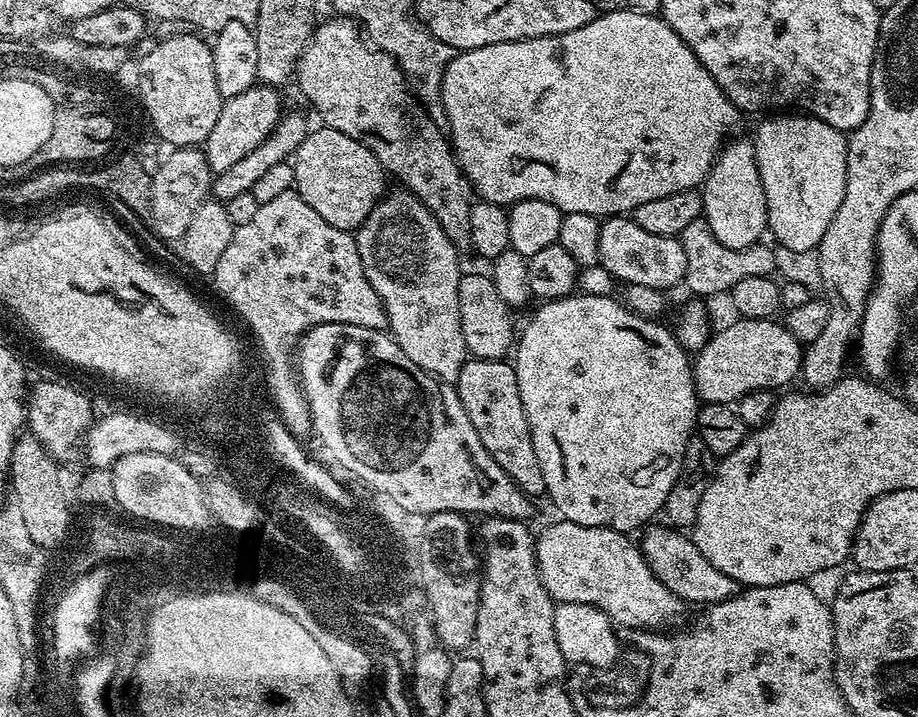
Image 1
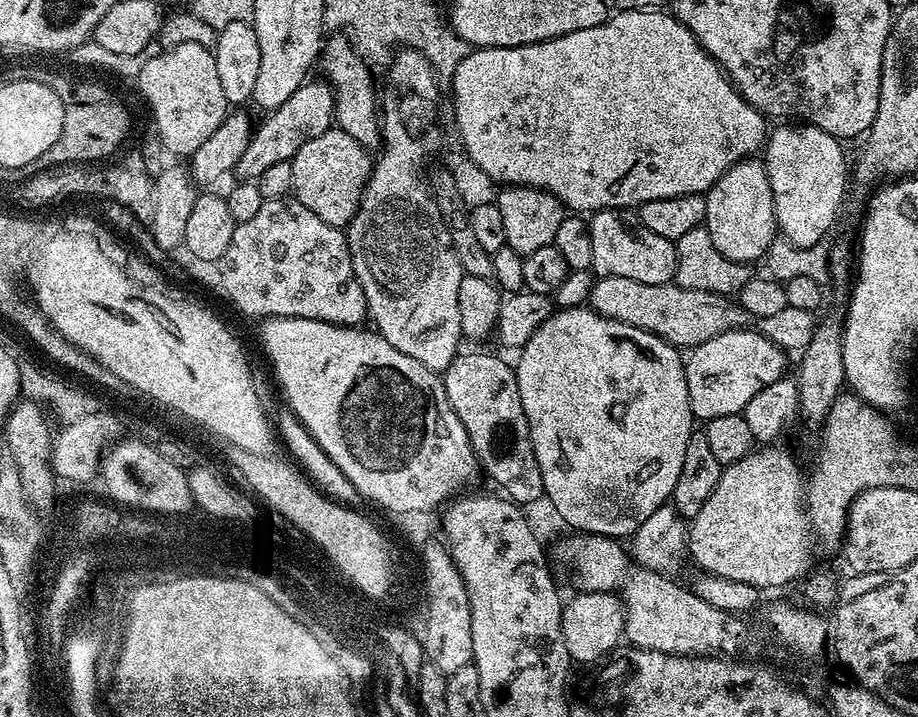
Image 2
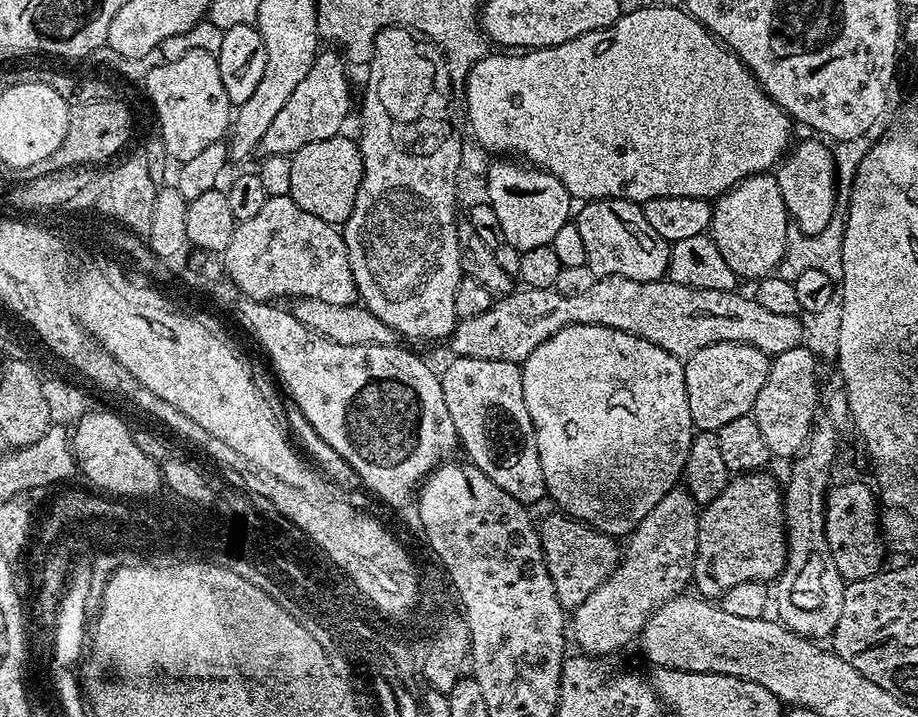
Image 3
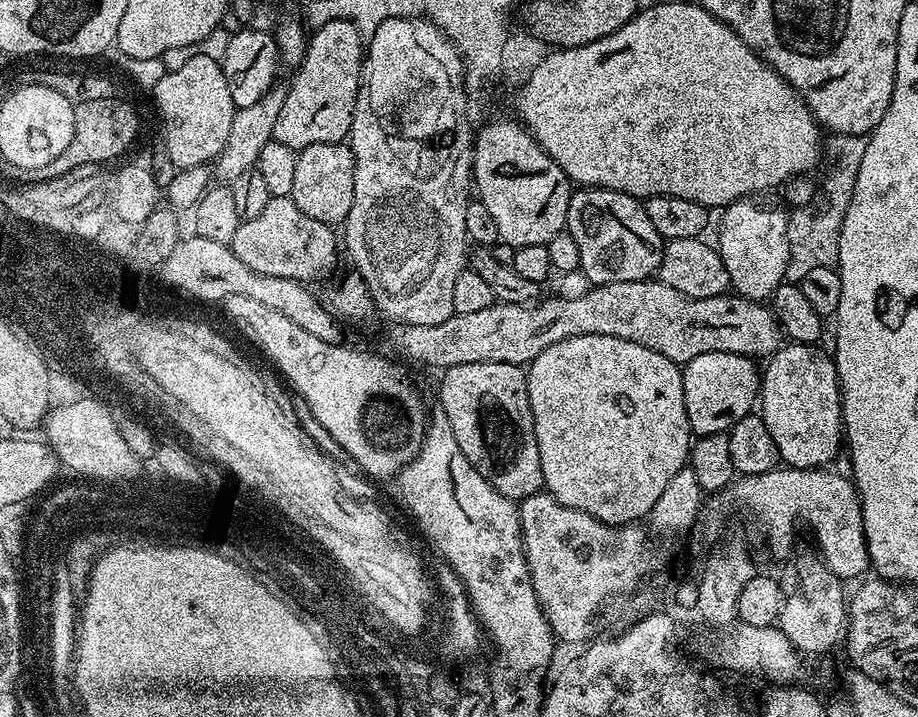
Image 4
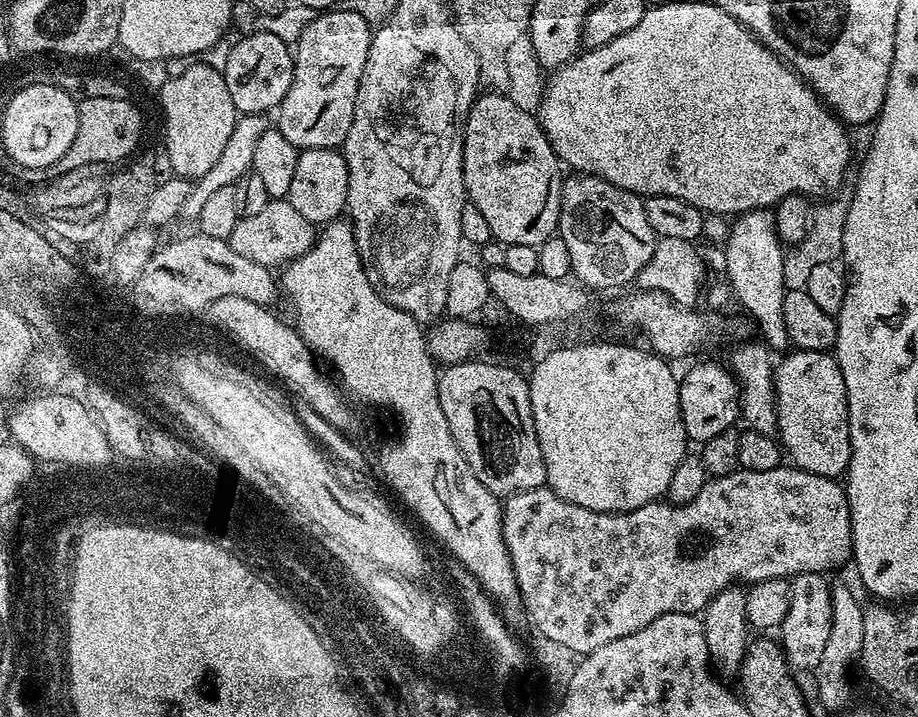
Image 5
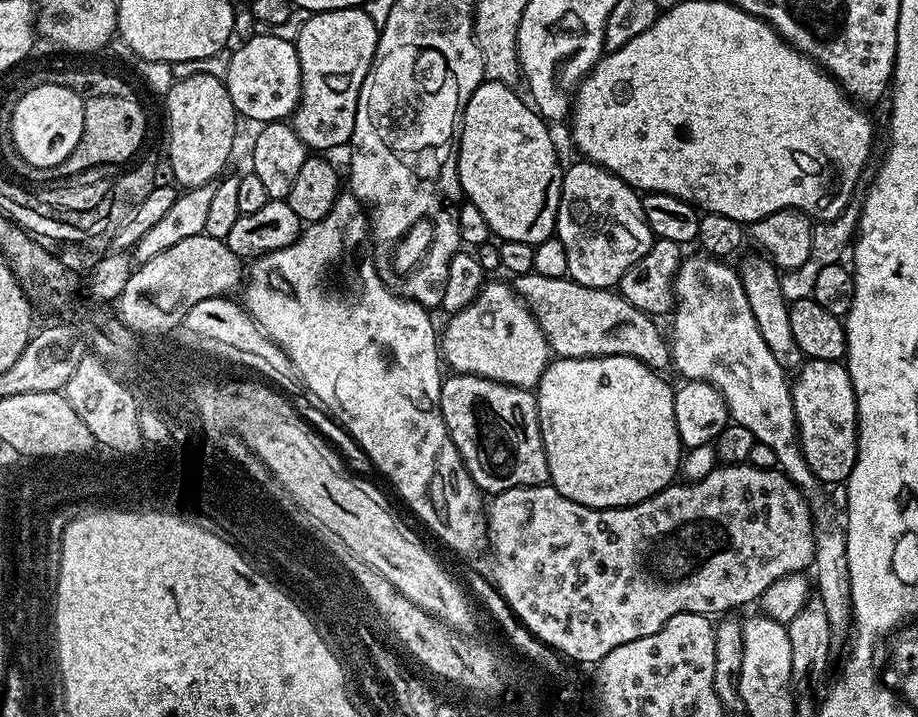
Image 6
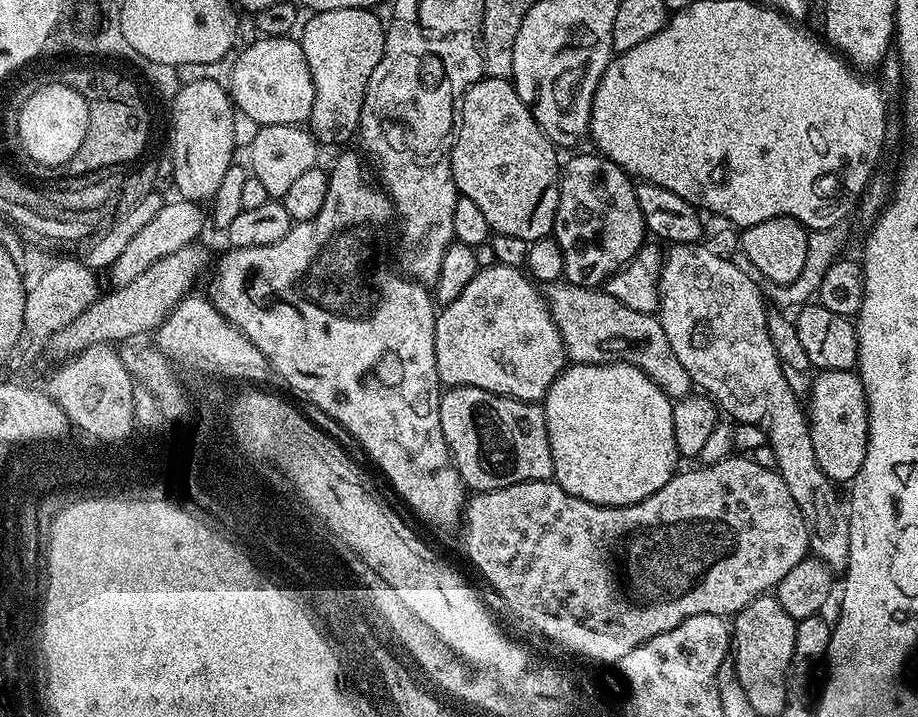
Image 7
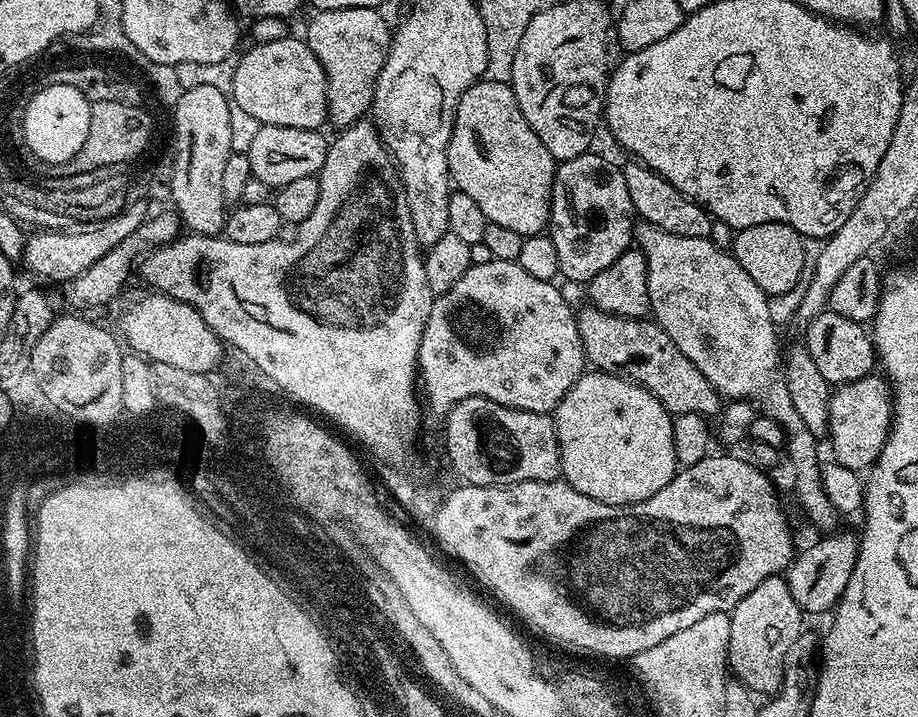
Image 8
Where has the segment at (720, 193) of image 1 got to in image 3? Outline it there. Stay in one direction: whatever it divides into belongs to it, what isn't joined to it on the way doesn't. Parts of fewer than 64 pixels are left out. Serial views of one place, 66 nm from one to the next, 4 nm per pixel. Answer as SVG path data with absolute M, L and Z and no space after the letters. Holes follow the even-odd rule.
M775 175L748 176L729 192L715 197L710 235L726 258L726 266L741 281L759 282L779 269L789 231L790 217Z

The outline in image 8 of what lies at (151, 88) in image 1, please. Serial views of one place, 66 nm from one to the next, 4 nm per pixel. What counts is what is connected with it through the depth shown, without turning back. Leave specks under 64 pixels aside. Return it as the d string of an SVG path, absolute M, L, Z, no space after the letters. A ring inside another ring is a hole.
M212 85L185 88L174 103L180 149L179 159L175 163L175 189L170 200L172 204L176 203L174 208L183 227L198 236L218 236L224 231L226 201L222 194L222 174L226 158L233 153L230 146L232 108L225 92Z

